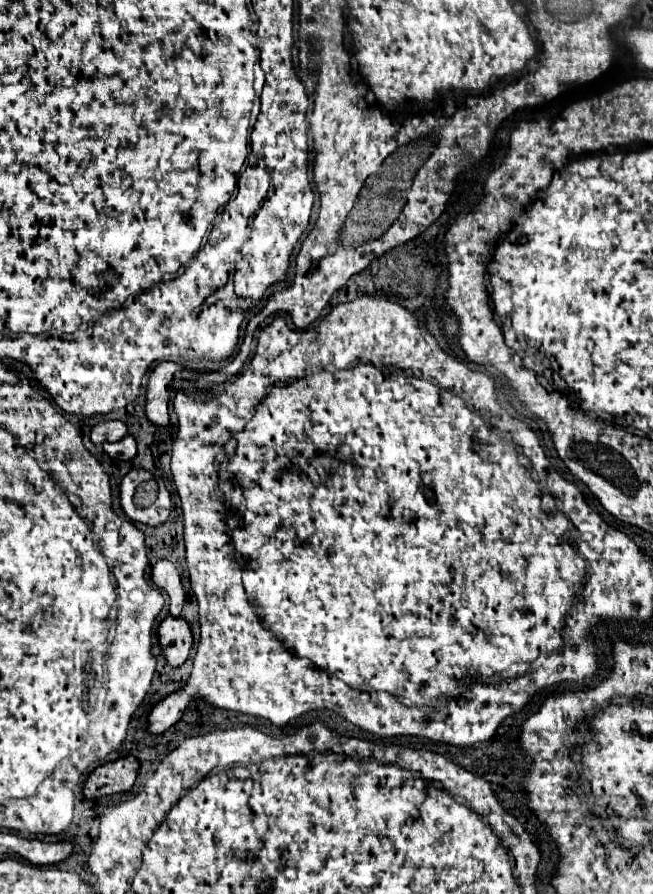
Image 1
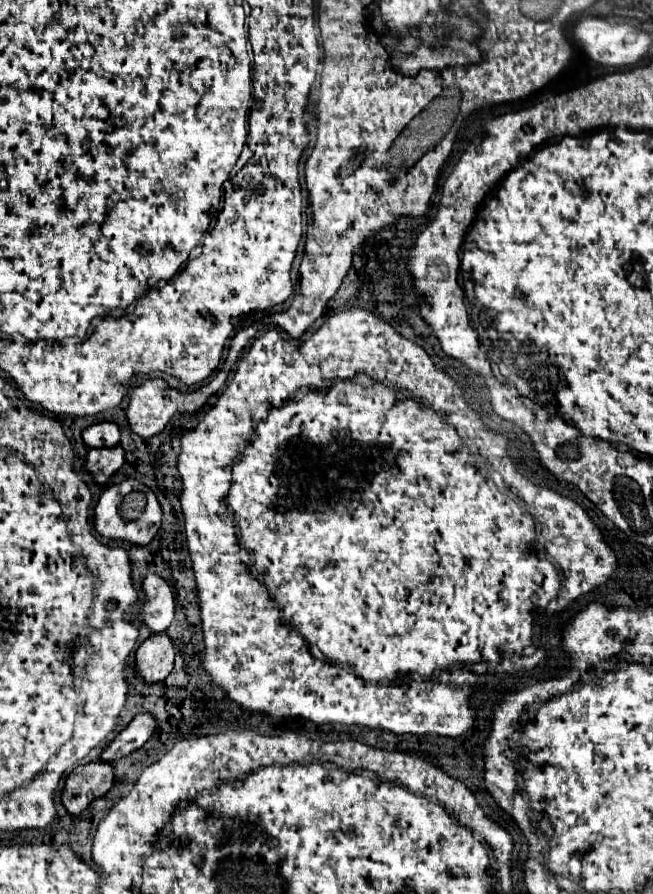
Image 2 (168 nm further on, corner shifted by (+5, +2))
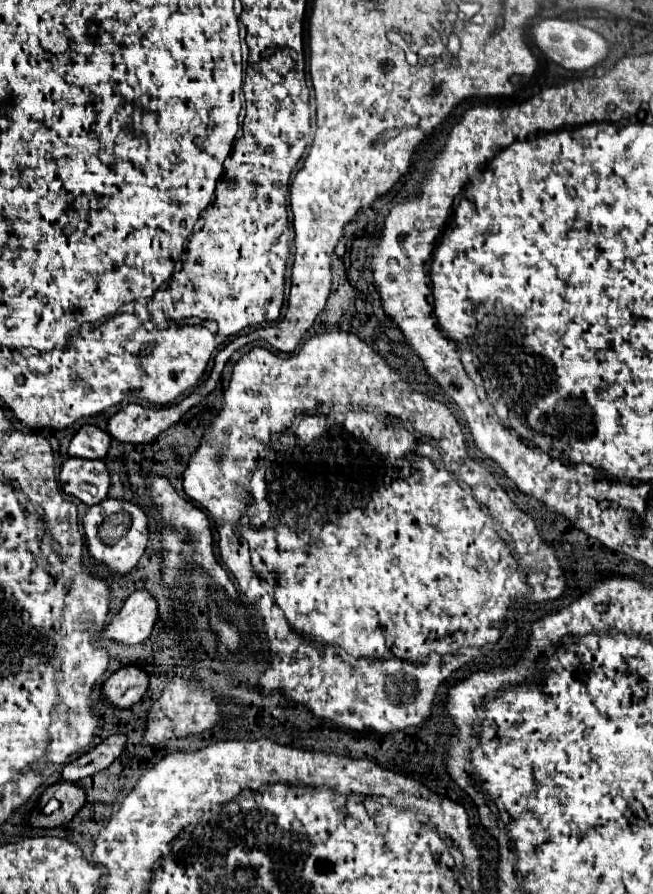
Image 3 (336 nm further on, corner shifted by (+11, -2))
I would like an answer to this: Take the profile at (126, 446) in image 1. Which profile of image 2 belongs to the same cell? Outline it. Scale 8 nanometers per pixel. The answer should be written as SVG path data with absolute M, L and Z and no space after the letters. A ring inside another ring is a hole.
M121 445L117 447L103 447L103 449L89 449L87 453L87 469L95 475L95 481L105 485L109 475L121 469L125 463L125 451Z

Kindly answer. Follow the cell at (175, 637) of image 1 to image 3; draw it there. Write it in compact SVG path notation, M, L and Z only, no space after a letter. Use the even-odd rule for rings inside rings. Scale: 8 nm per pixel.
M127 665L103 681L101 697L117 709L129 709L145 695L147 681L149 677L145 671L135 665Z

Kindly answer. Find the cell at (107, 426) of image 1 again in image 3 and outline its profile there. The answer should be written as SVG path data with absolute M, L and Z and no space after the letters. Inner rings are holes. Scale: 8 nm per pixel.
M83 425L69 445L69 457L81 459L103 459L109 451L111 437L107 431L101 431L95 425Z

